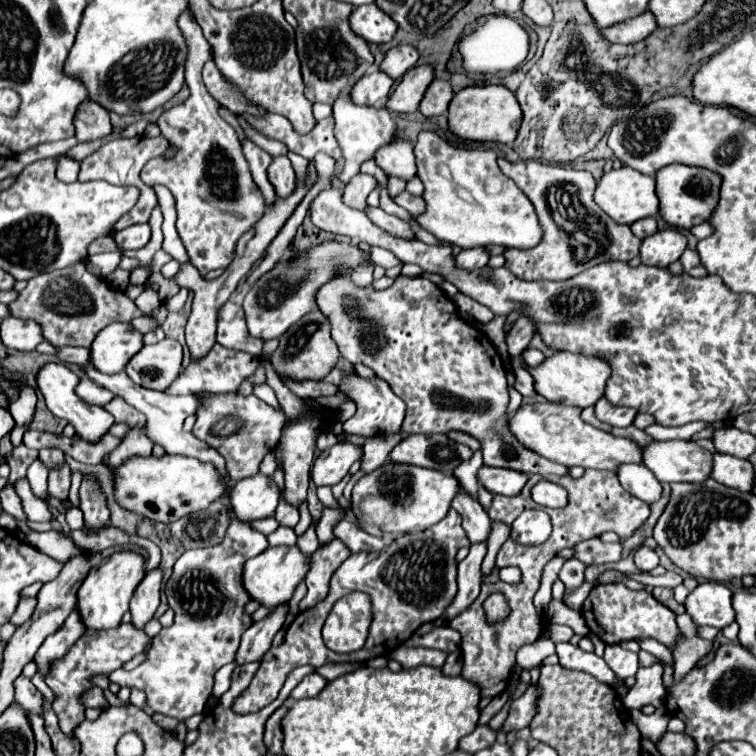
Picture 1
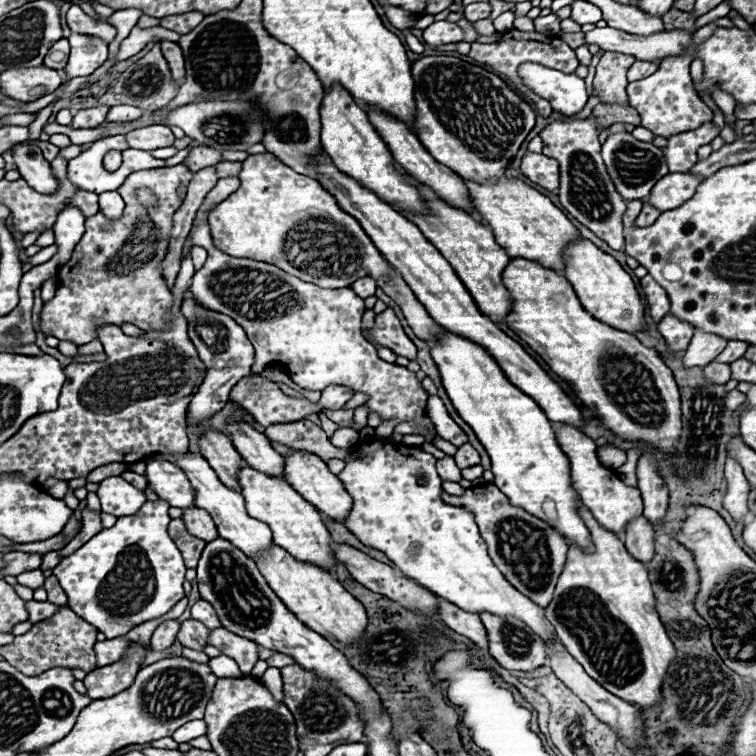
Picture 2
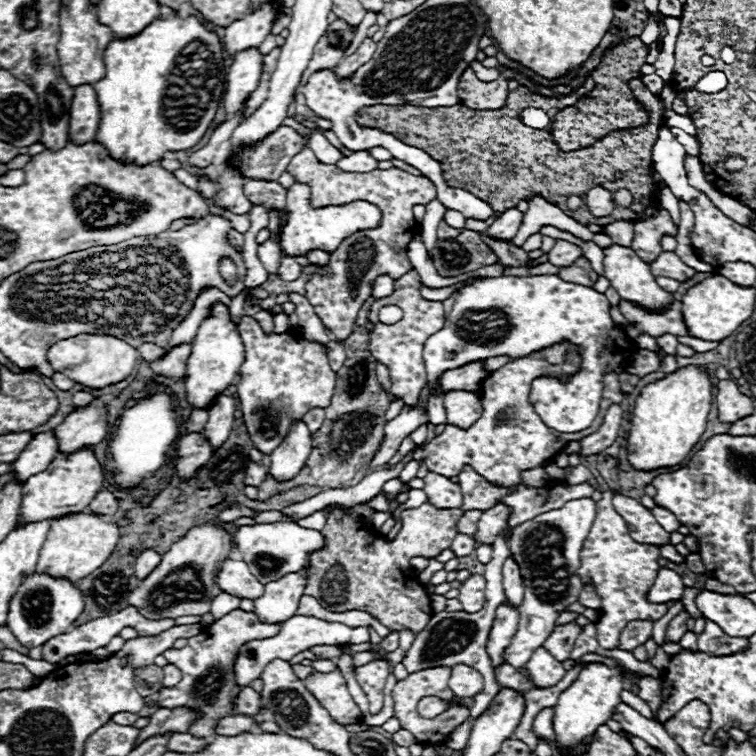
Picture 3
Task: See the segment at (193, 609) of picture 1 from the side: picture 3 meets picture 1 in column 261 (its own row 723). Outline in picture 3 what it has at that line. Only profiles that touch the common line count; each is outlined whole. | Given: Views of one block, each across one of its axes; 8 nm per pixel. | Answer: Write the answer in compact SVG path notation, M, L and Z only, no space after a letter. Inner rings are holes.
M552 708L540 710L540 714L536 716L536 720L534 720L534 724L532 724L532 732L534 732L538 738L546 740L546 742L552 746L552 750L558 750L552 720L554 720L554 710L552 710Z

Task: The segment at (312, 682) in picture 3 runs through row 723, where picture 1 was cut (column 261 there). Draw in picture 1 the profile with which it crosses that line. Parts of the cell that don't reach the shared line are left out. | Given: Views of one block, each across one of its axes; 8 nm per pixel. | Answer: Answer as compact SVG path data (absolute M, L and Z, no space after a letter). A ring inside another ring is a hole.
M226 302L220 308L220 316L218 316L218 342L222 346L226 346L226 348L250 352L256 358L262 356L264 340L252 336L246 330L244 310L236 302Z

